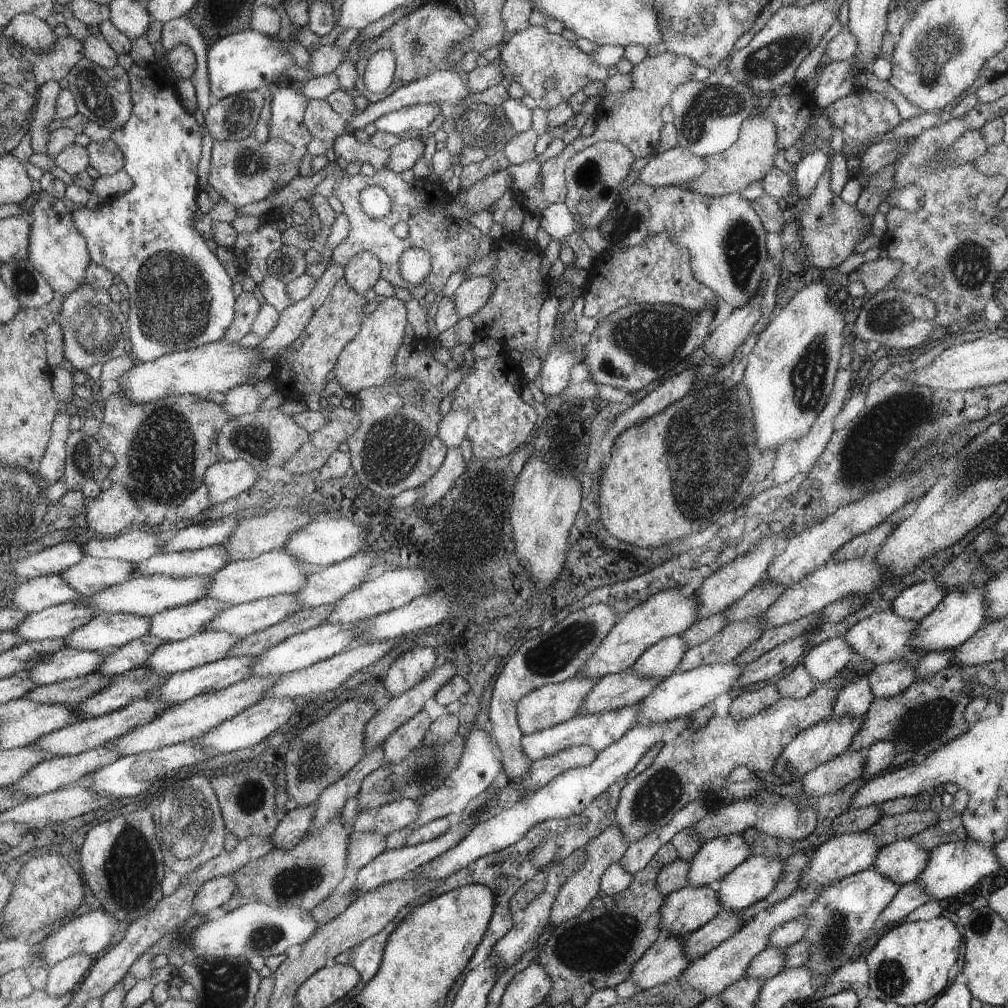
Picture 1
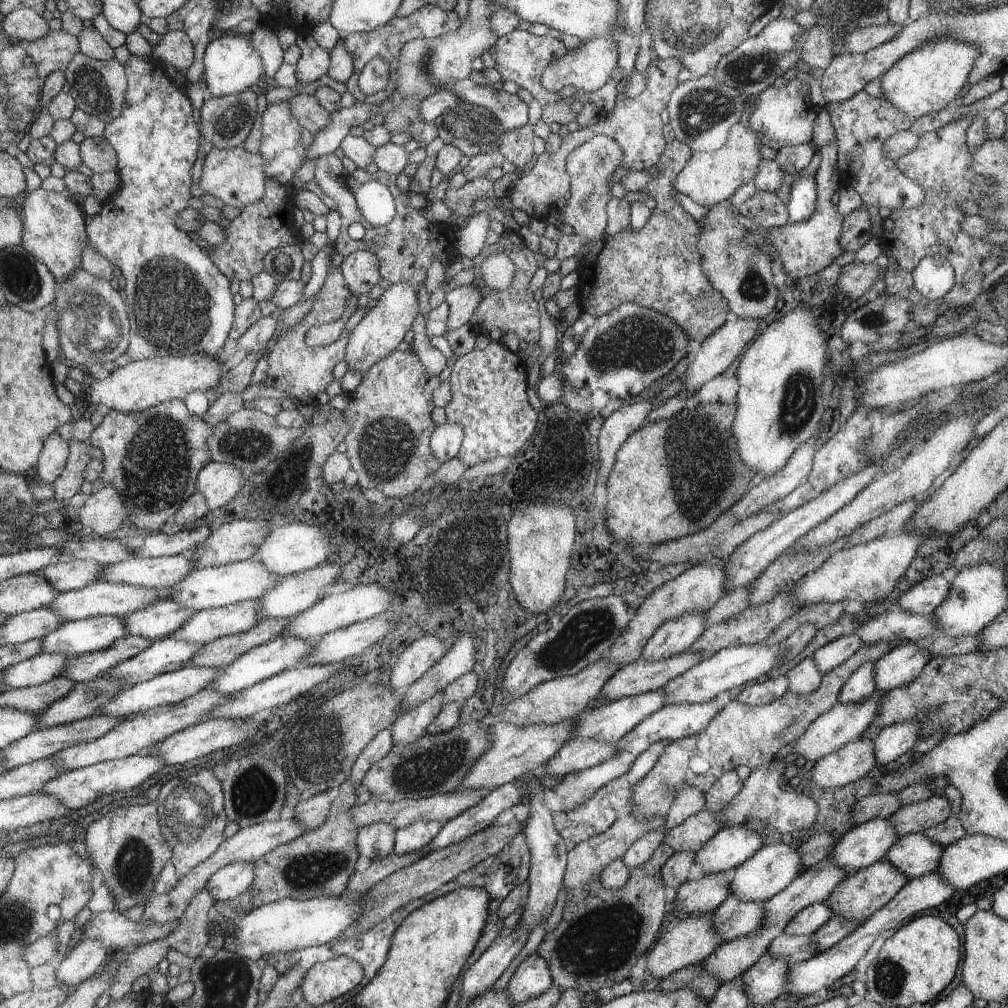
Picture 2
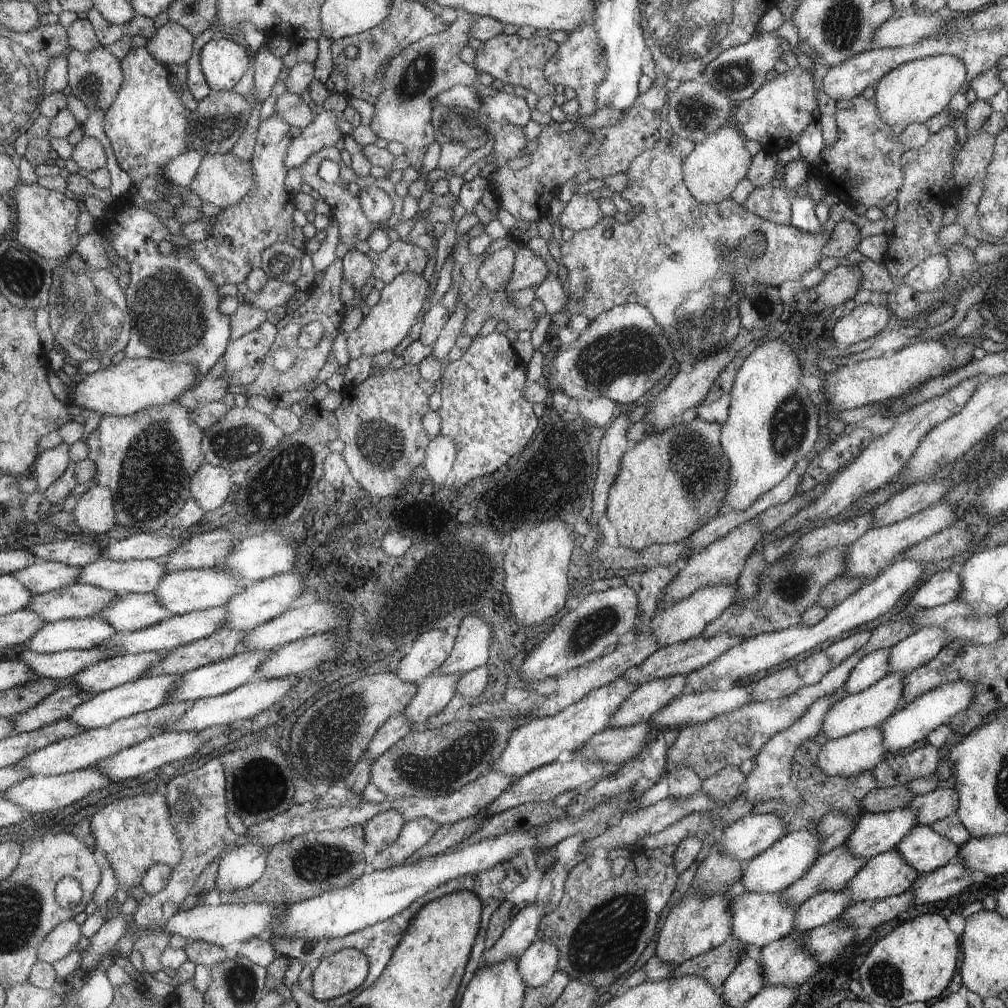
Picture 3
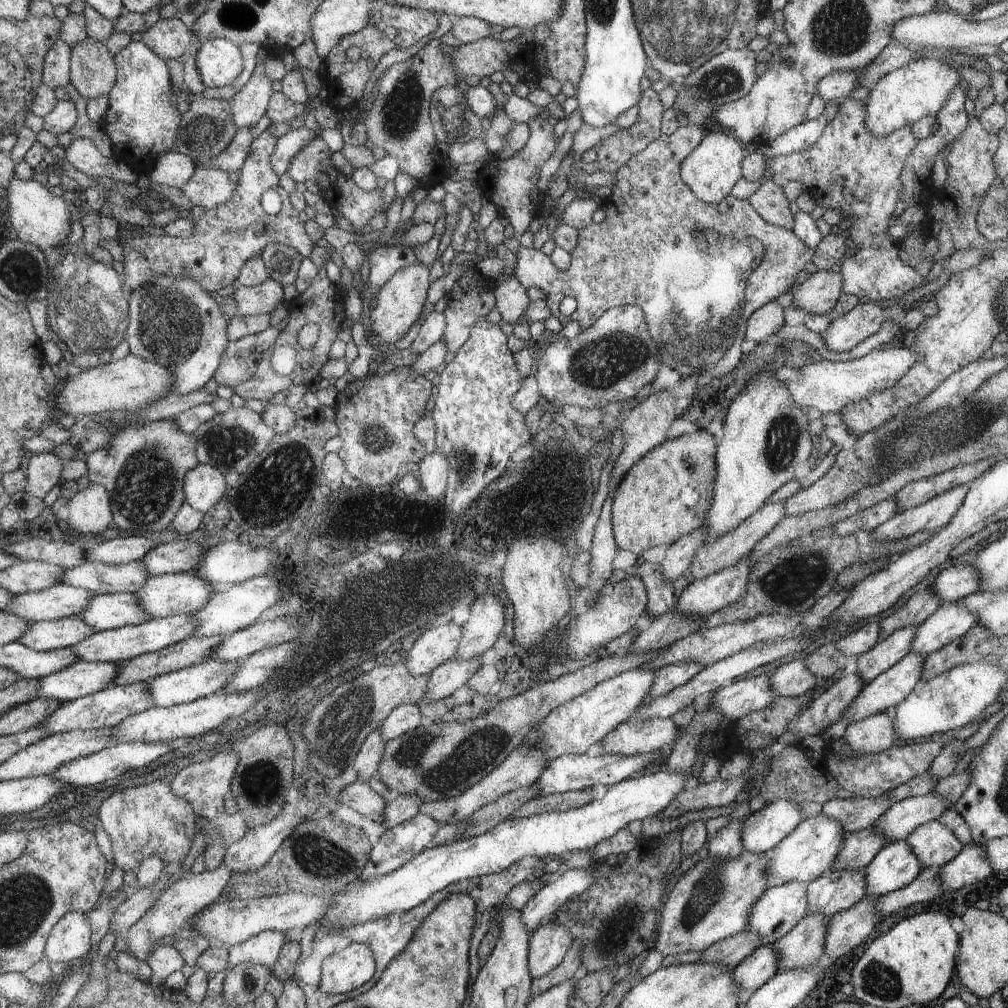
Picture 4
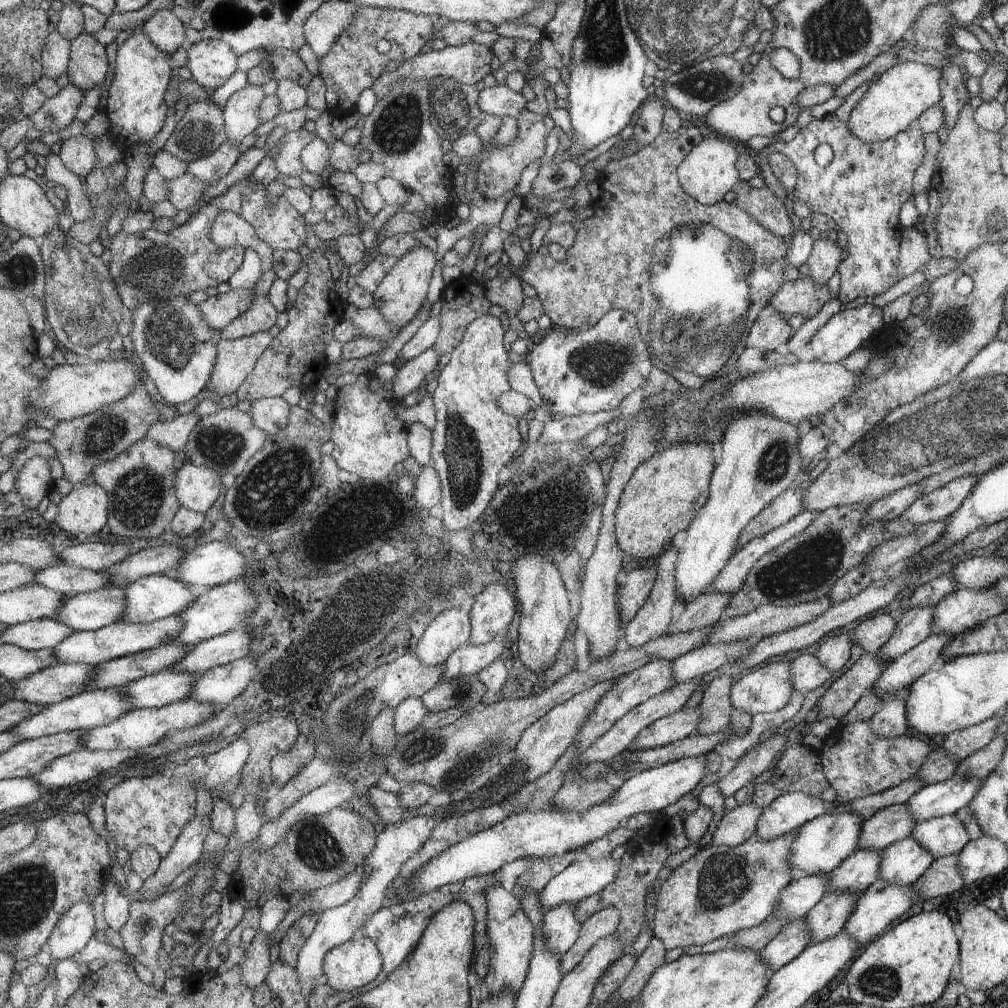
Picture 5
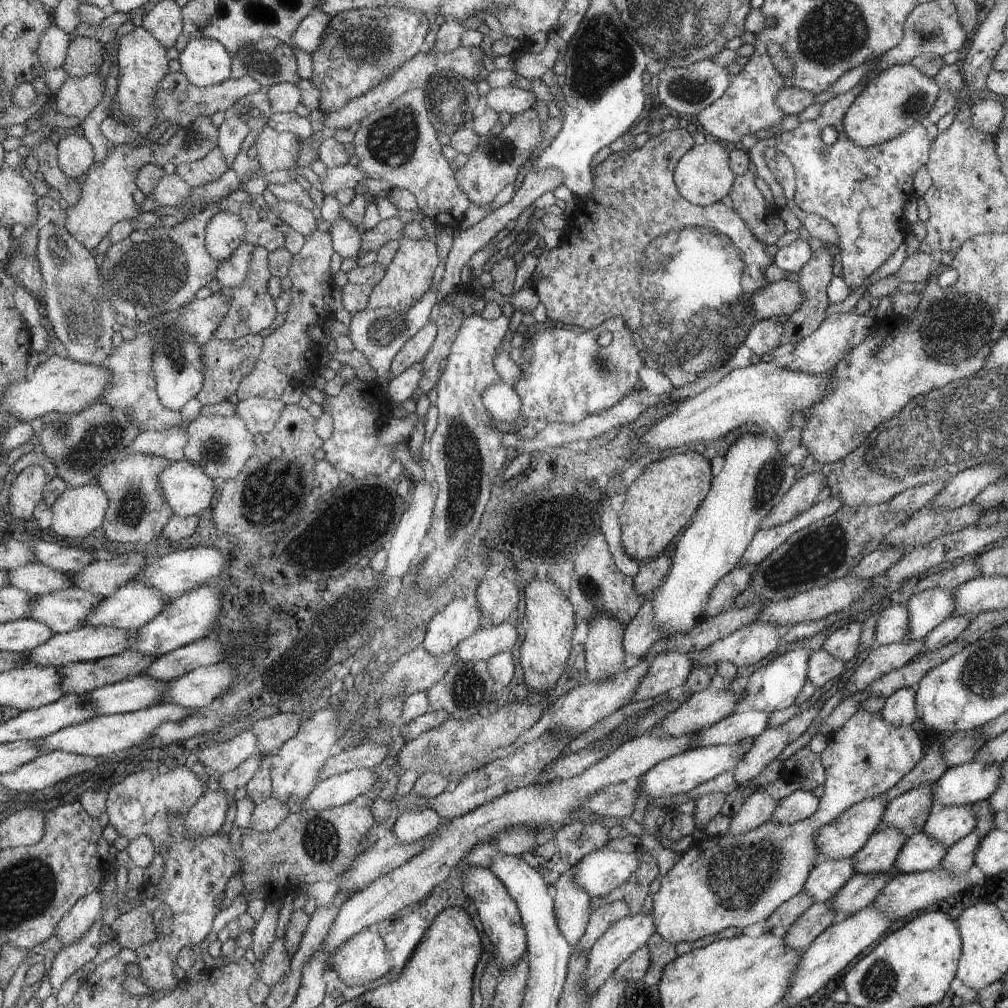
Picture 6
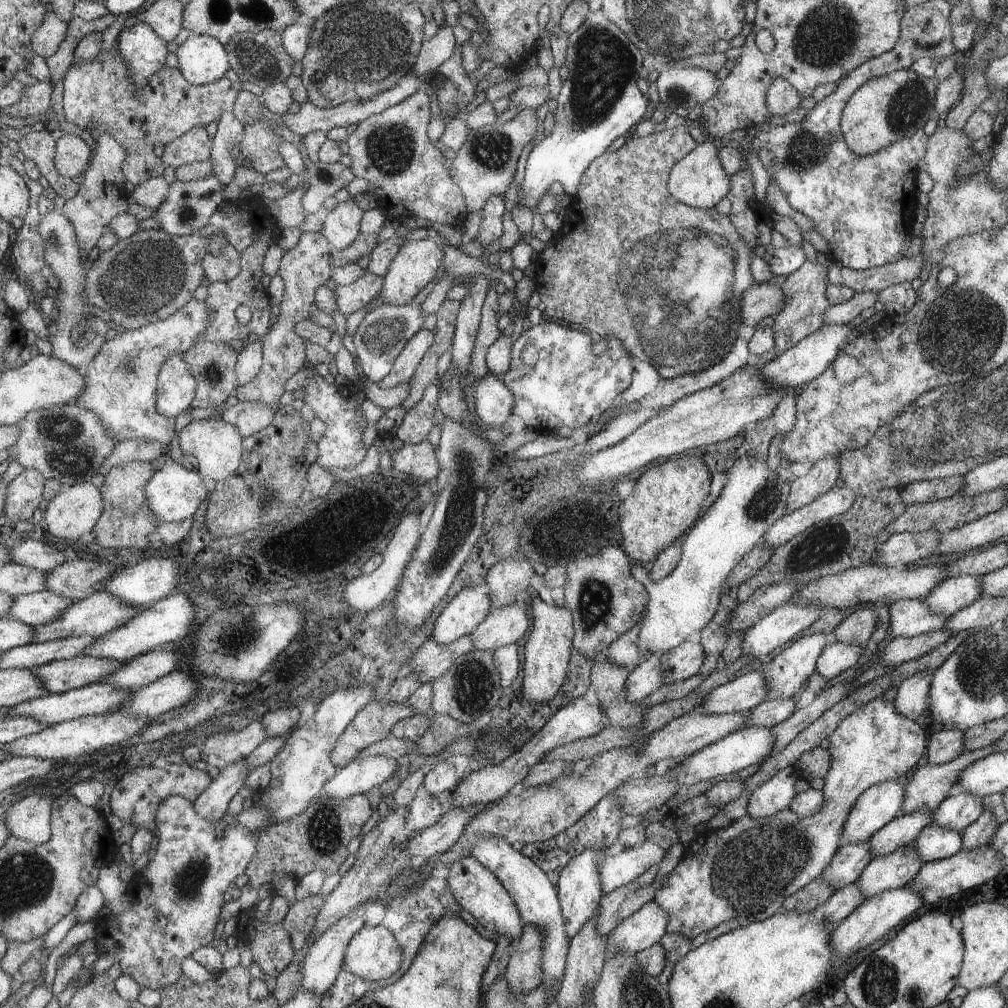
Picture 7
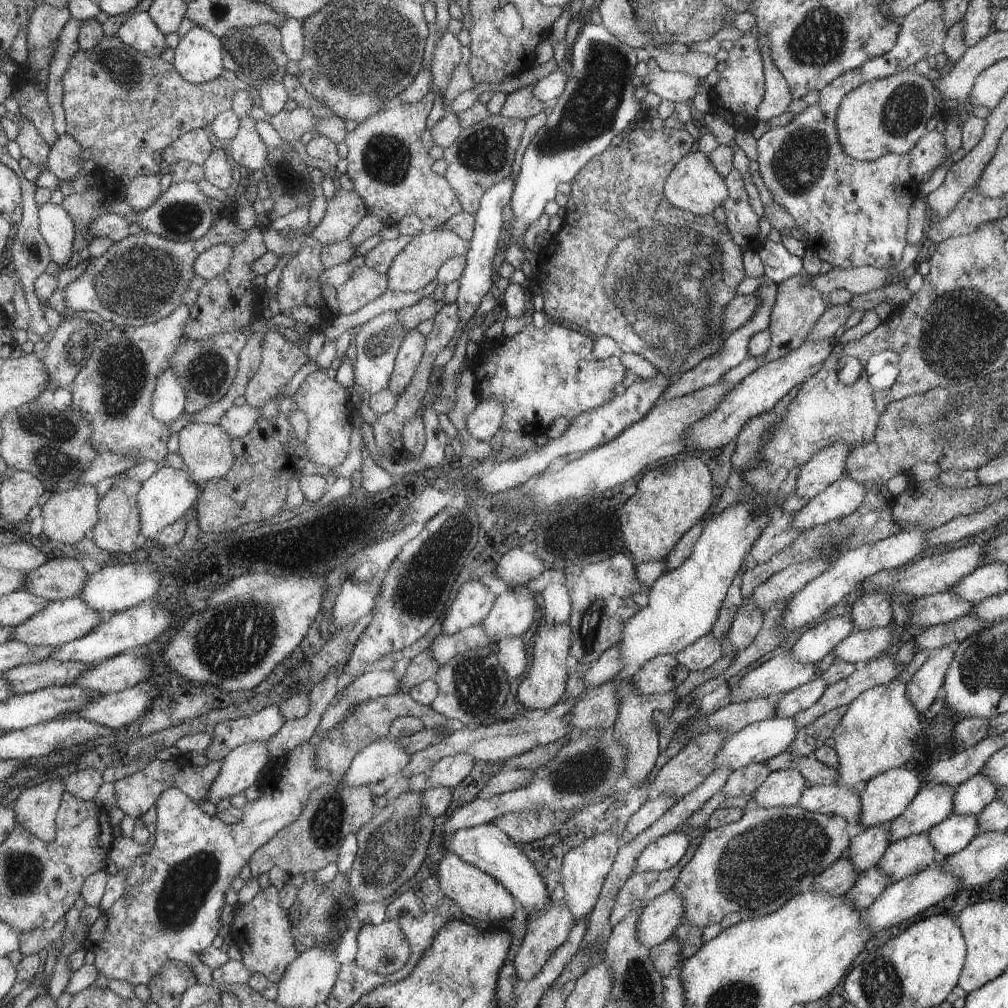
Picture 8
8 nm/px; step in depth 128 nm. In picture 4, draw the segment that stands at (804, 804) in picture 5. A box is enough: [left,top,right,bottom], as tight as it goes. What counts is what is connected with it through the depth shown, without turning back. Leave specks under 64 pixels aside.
[742,800,804,854]

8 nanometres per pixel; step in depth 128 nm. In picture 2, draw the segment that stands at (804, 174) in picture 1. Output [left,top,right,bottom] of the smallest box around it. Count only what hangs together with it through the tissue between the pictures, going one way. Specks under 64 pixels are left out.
[787,174,817,223]

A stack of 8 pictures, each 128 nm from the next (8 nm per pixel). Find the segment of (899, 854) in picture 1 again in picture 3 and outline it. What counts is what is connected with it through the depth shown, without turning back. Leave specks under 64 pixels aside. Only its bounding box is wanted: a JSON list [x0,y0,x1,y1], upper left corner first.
[895,824,958,875]

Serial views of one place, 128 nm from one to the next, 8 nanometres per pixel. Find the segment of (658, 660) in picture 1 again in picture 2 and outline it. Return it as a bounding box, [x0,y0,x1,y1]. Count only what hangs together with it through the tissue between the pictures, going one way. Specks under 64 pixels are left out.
[641,612,705,662]

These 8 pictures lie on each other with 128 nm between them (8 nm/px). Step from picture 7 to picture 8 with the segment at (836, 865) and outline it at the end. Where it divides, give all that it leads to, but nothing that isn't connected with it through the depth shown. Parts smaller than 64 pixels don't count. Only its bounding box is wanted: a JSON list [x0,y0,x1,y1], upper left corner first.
[846,824,891,872]

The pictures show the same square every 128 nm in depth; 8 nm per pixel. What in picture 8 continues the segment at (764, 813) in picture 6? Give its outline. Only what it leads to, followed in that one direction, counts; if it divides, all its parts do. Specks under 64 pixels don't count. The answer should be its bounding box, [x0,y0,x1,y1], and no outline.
[752,769,805,809]

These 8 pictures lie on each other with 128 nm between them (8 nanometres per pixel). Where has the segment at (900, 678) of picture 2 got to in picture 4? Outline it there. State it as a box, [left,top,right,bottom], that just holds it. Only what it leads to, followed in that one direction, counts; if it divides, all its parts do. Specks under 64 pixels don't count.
[910,602,978,657]

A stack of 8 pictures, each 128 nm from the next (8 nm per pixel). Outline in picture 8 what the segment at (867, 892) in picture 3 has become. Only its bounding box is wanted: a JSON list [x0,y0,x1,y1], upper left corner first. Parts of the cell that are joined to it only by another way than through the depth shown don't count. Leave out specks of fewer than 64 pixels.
[928,813,980,857]

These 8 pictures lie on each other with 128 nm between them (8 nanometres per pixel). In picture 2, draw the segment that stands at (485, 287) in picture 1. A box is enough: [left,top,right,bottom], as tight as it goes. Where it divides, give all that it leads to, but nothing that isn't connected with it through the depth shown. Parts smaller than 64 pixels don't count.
[445,283,482,330]

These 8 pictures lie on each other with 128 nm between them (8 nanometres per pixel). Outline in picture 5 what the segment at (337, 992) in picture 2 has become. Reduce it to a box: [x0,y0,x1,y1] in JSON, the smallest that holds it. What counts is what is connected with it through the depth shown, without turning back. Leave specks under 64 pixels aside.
[323,937,382,993]

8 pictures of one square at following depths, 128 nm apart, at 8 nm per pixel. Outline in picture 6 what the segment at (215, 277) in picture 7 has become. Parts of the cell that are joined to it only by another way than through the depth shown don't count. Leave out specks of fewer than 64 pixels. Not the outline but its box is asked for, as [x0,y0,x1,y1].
[217,243,254,287]

